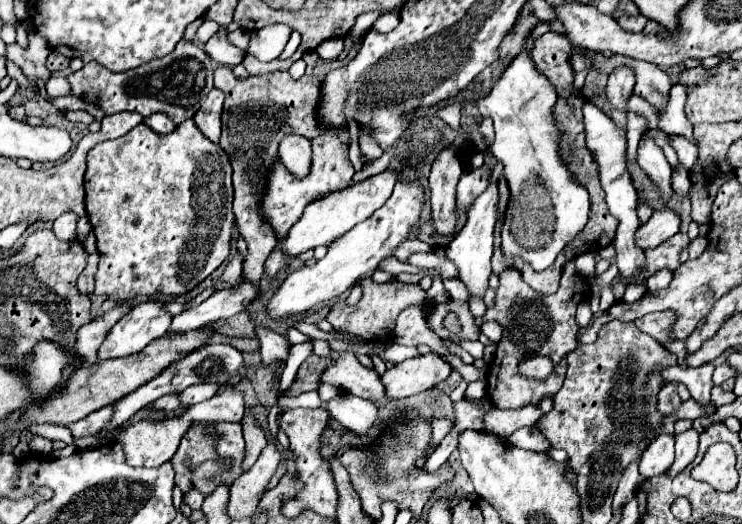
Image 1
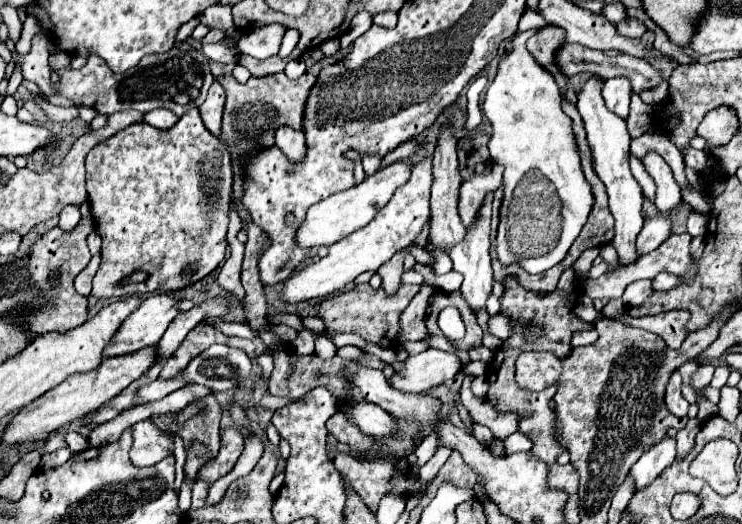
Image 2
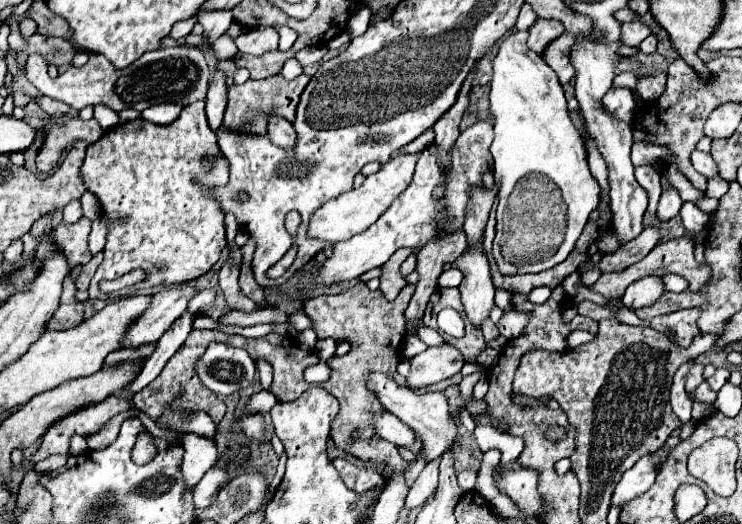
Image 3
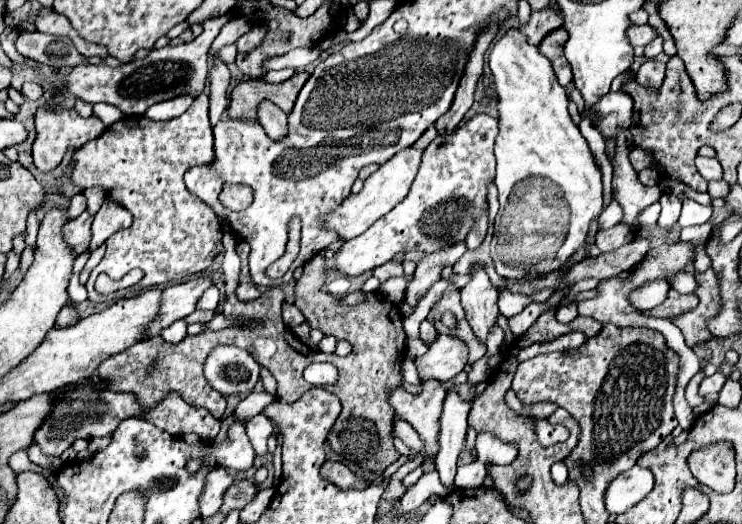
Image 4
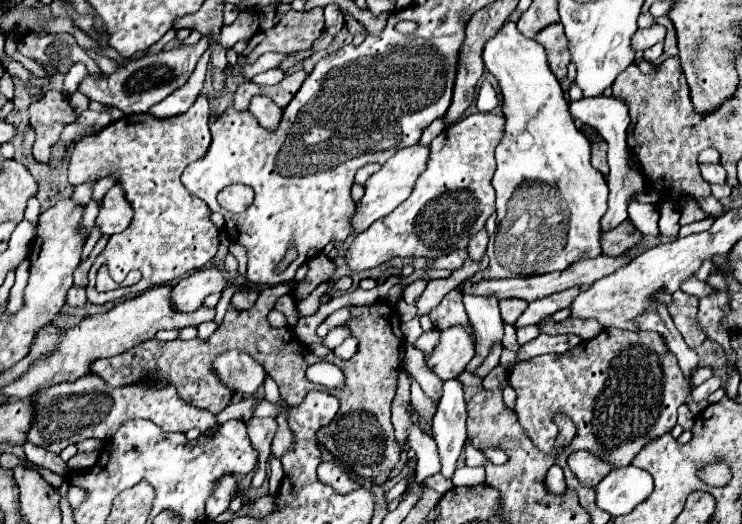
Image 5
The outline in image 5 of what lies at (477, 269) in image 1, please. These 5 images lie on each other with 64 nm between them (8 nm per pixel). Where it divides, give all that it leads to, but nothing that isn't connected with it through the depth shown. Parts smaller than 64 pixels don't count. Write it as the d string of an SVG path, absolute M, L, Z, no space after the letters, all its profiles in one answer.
M464 294L464 306L476 334L476 356L466 368L468 372L474 372L478 366L482 366L482 362L490 354L490 348L502 342L504 322L500 318L498 300L492 296L482 298L482 296Z

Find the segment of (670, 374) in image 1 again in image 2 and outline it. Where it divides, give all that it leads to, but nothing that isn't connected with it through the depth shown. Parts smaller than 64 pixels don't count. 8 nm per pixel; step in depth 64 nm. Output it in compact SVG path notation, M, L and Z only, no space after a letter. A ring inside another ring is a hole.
M702 364L702 366L698 368L698 372L694 374L694 382L692 382L692 386L698 390L698 396L700 396L702 388L709 386L713 374L714 366L712 366L712 364ZM700 396L700 398L698 398L697 404L699 407L697 418L701 422L703 422L703 421L707 420L708 418L718 414L717 405L706 400L706 398L702 398L702 396Z

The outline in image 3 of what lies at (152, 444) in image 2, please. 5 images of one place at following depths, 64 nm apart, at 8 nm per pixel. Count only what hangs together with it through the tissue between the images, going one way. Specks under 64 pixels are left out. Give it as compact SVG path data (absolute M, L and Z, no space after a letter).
M140 436L134 444L134 450L132 450L132 460L136 464L146 464L148 460L152 460L152 456L156 454L156 448L152 448L150 440L146 436Z

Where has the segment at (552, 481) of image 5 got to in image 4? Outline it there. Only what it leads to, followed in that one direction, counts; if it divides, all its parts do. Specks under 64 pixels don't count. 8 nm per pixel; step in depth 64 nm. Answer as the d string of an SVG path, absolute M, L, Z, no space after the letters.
M556 462L552 466L552 480L554 480L556 486L562 486L568 480L568 470L566 470L564 462Z

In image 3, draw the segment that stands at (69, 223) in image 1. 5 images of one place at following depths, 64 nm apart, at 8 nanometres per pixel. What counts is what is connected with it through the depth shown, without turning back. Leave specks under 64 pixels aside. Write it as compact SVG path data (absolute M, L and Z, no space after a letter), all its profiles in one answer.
M72 200L64 208L64 222L76 222L80 218L82 218L82 204L80 204L80 200Z

